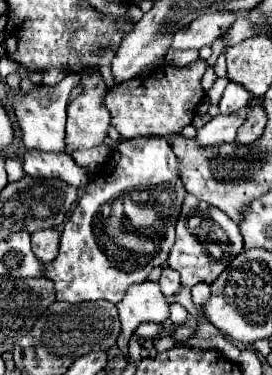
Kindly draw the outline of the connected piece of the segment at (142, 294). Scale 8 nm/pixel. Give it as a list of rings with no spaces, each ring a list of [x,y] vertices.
[[[145,281],[141,285],[131,285],[125,297],[117,303],[119,309],[119,319],[121,319],[121,335],[119,335],[119,349],[121,353],[129,353],[129,339],[133,337],[135,329],[141,323],[153,321],[153,323],[163,323],[169,319],[169,303],[167,297],[161,293],[159,283]]]

